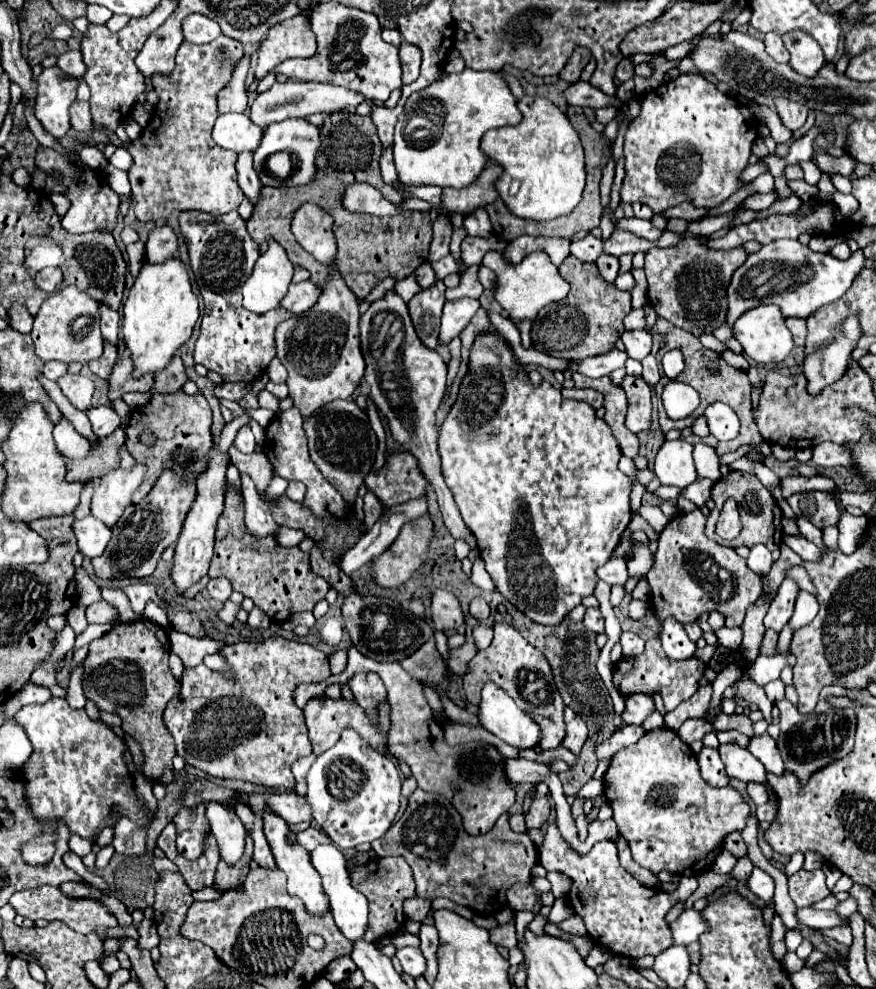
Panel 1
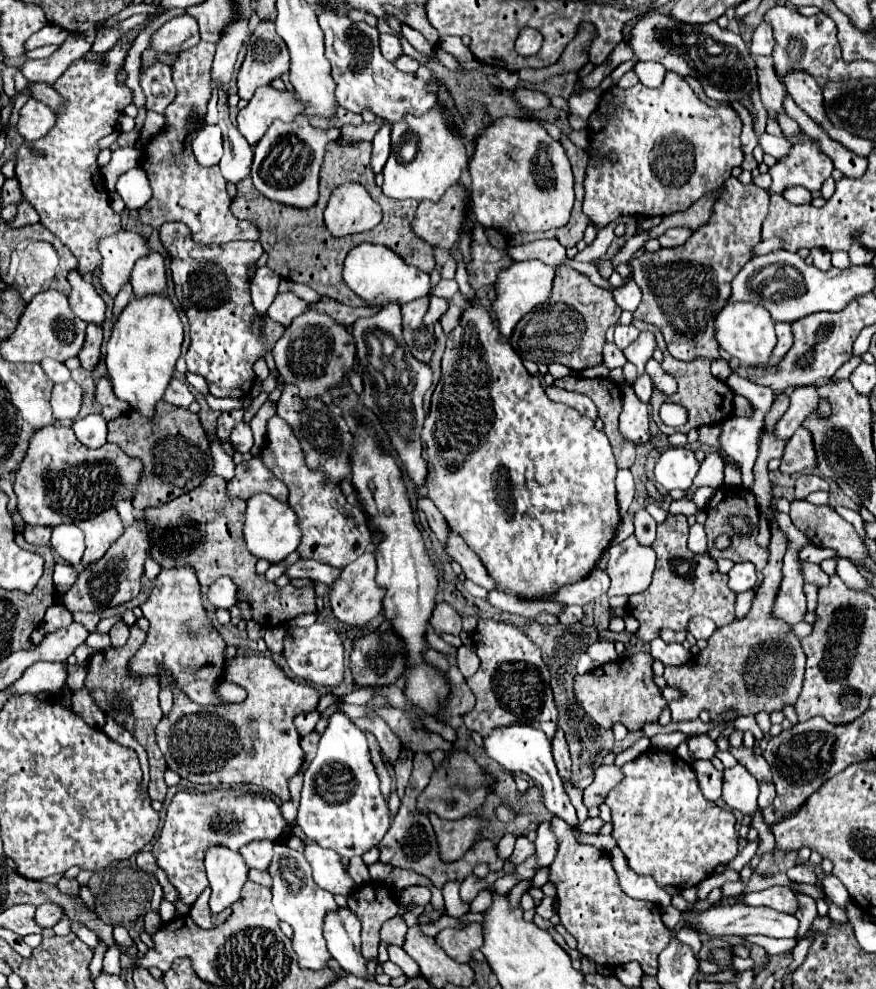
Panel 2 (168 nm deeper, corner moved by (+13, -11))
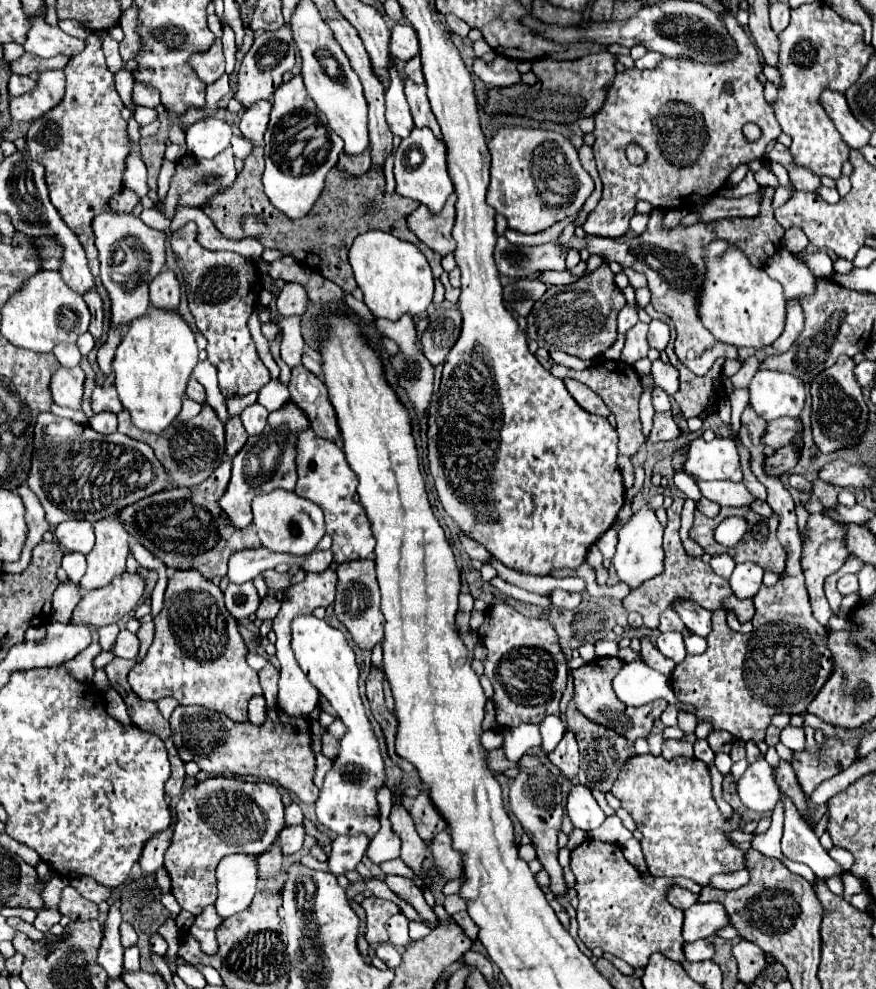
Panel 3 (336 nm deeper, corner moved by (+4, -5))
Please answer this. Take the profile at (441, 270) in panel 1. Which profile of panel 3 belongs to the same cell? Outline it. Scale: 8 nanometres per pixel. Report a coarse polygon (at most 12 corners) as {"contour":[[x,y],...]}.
{"contour":[[386,232],[350,248],[376,318],[420,316],[434,280],[420,250]]}

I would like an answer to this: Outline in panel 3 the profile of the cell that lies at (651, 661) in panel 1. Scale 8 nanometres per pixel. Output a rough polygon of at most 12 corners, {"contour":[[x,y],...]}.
{"contour":[[594,658],[574,670],[574,706],[634,742],[668,702],[624,706],[612,678],[624,662]]}

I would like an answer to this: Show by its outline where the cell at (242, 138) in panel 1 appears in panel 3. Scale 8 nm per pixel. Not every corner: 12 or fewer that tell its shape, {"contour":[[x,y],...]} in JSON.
{"contour":[[202,118],[186,130],[188,152],[214,158],[230,146],[232,128]]}

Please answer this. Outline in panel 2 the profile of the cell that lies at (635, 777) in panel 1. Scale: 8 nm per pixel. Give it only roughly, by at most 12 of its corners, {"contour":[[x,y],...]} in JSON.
{"contour":[[675,752],[621,766],[605,804],[629,868],[693,888],[735,816]]}

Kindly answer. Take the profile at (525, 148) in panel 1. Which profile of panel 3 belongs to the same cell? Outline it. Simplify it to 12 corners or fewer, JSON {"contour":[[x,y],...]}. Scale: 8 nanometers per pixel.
{"contour":[[504,126],[486,202],[536,234],[594,190],[558,132]]}

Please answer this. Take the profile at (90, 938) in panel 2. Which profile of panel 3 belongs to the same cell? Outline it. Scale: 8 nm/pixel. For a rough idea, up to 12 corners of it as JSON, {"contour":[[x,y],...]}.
{"contour":[[66,886],[58,912],[70,920],[98,918],[98,906]]}

